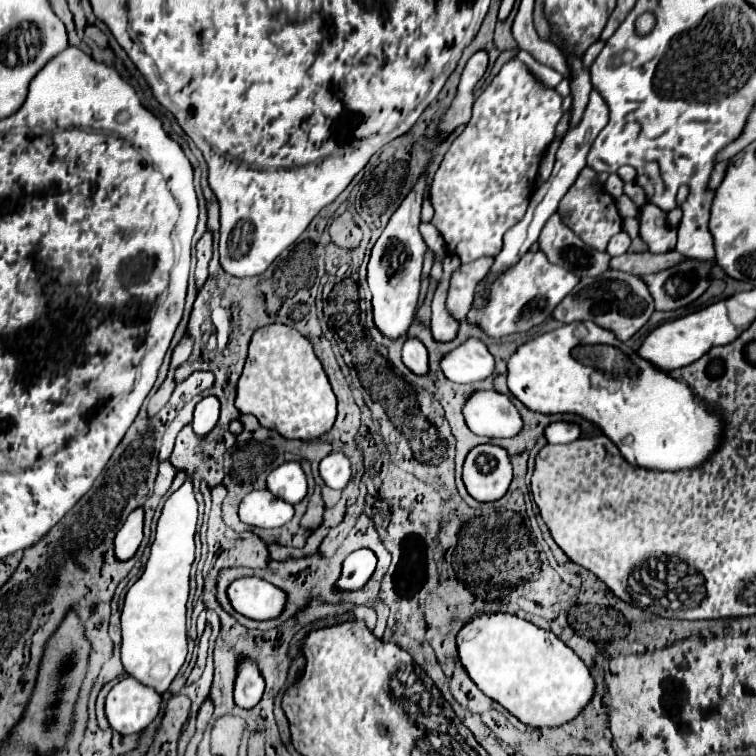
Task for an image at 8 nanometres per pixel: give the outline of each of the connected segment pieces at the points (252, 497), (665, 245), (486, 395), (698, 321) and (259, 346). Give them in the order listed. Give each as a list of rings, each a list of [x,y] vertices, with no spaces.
[[[257,490],[243,498],[239,518],[247,526],[279,528],[293,518],[293,506],[275,498],[269,490]]]
[[[651,204],[639,208],[639,236],[649,246],[649,252],[673,250],[677,242],[677,232],[669,230],[665,212]]]
[[[495,390],[475,392],[467,400],[463,416],[471,432],[477,436],[513,438],[523,430],[523,420],[515,404]]]
[[[719,300],[697,312],[691,312],[673,322],[665,322],[665,324],[657,326],[645,338],[645,342],[639,350],[639,356],[653,362],[661,370],[677,370],[681,366],[687,366],[687,364],[699,360],[701,354],[705,354],[711,346],[723,346],[727,342],[733,342],[737,336],[739,336],[739,330],[733,328],[733,324],[729,320],[725,300]]]
[[[269,324],[259,328],[249,344],[249,356],[243,368],[243,374],[237,384],[237,410],[243,414],[253,414],[261,426],[279,432],[283,438],[313,440],[331,430],[337,416],[337,400],[327,380],[327,374],[313,352],[311,342],[301,336],[295,328],[285,324]]]

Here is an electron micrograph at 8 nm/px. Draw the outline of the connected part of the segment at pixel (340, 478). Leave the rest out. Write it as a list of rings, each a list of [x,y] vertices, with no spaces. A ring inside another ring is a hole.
[[[333,452],[333,454],[325,456],[319,464],[319,476],[323,478],[325,486],[329,486],[333,490],[343,490],[343,486],[347,486],[349,478],[351,478],[351,468],[349,468],[347,456],[341,452]]]

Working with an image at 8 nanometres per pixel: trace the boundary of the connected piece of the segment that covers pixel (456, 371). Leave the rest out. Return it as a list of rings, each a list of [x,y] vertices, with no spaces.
[[[469,338],[463,346],[455,348],[441,360],[441,370],[451,382],[473,384],[495,372],[495,360],[481,340]]]

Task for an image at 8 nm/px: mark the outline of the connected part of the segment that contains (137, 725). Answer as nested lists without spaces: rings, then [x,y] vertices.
[[[121,678],[105,698],[105,718],[119,734],[137,734],[147,728],[161,708],[161,694],[141,686],[135,678]]]

